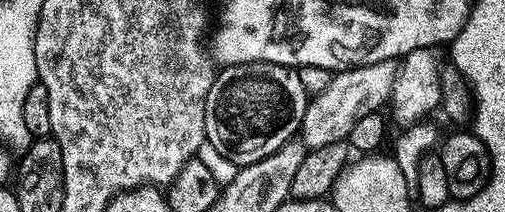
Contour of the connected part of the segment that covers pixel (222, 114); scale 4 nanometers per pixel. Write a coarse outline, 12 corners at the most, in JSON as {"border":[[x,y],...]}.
{"border":[[219,68],[205,144],[233,165],[272,155],[301,130],[297,68]]}

